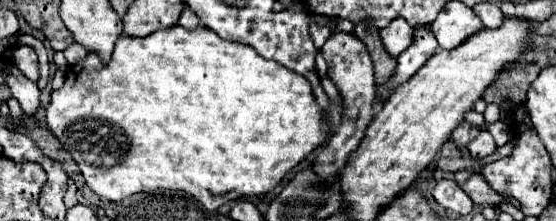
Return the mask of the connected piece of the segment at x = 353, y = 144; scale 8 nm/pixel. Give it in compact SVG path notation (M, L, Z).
M335 31L323 45L321 49L327 65L329 65L329 77L331 81L337 85L339 93L343 95L345 101L345 113L343 113L343 121L341 127L335 131L335 135L331 137L331 141L323 147L323 151L317 155L315 159L315 167L319 171L319 175L333 183L335 175L345 167L349 155L359 147L365 129L369 125L369 121L373 119L373 109L375 109L375 77L373 77L373 61L371 55L365 47L365 43L353 35L353 33L345 33L345 31Z

